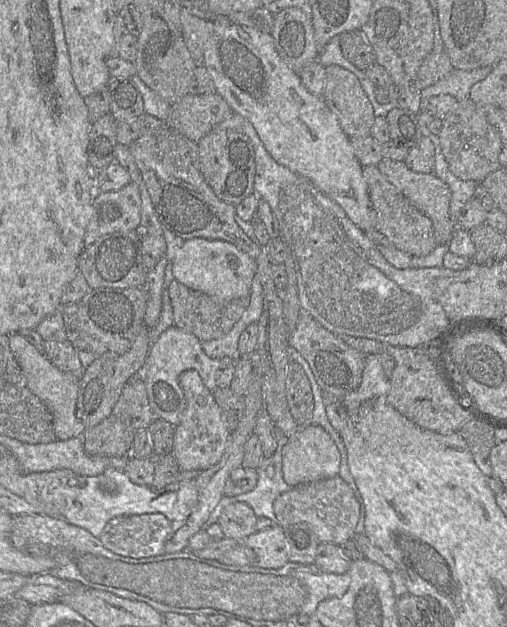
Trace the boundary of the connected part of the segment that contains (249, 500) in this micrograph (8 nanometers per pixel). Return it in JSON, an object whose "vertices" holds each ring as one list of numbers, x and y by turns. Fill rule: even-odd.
{"vertices":[[276,427,277,447,275,452,270,457,263,457,257,467,258,481,256,487,247,493,243,493,233,497,223,496,217,505,226,503,243,502,249,505,257,517,266,517,277,523,276,516,273,510,274,500,282,493,292,489,288,485,282,472,282,449,288,442,288,437],[268,466,274,466,274,476,268,477,266,469]]}

